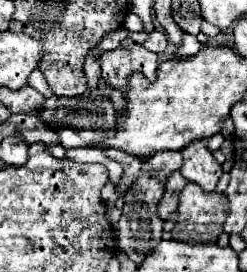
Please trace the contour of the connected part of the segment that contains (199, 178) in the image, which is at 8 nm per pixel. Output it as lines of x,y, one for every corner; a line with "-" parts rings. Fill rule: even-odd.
194,141
192,145
188,145
188,149
184,149
182,157
184,157
184,165
180,169
182,177
190,183
200,185
204,191
214,191
222,175
222,167
212,157
210,149
202,141

